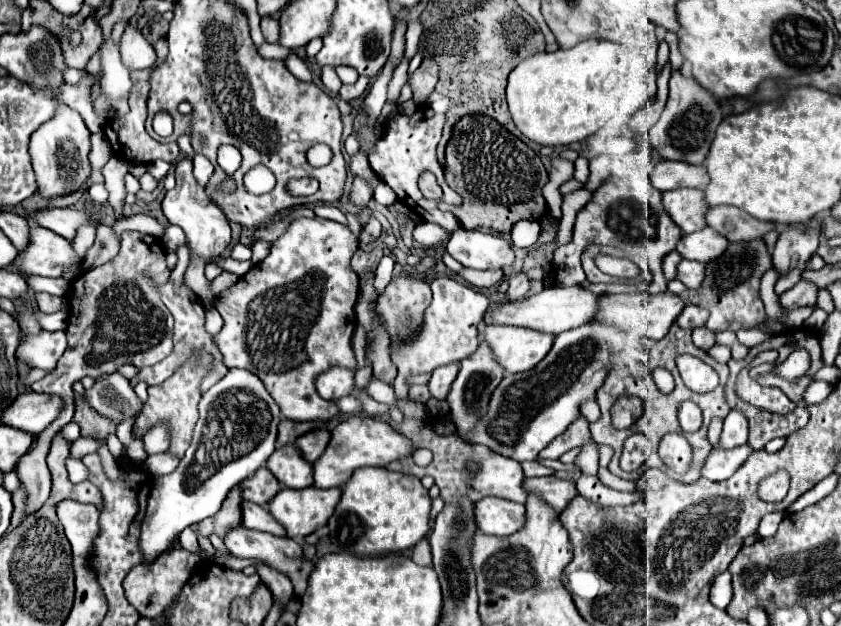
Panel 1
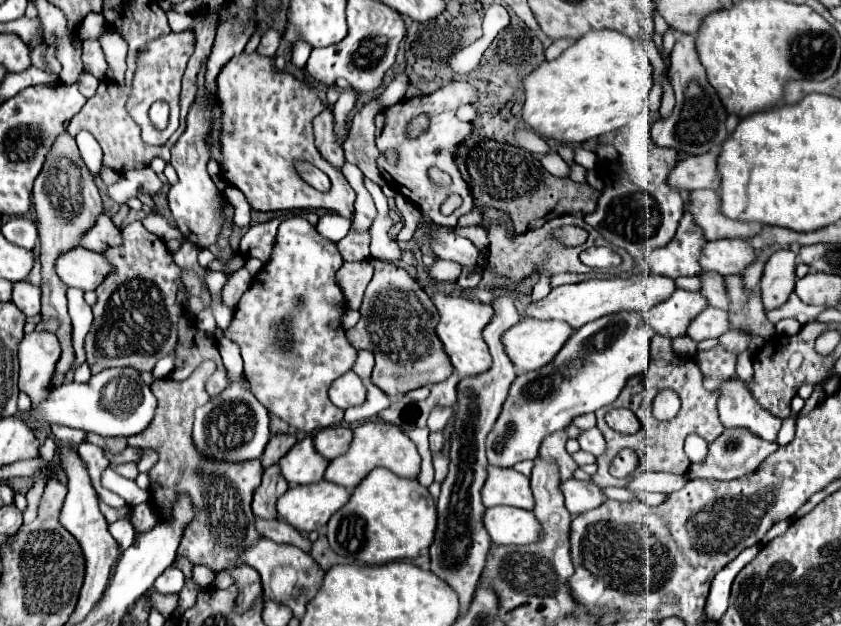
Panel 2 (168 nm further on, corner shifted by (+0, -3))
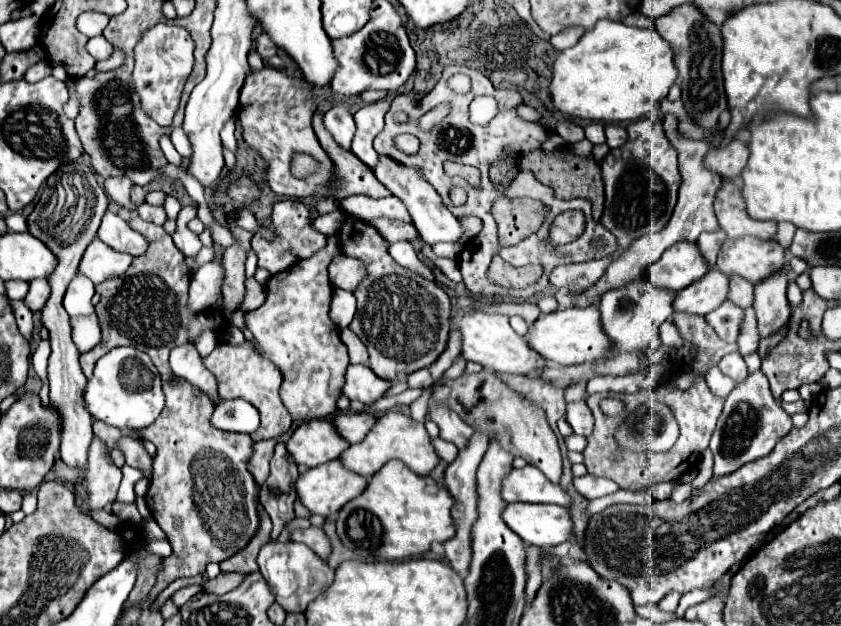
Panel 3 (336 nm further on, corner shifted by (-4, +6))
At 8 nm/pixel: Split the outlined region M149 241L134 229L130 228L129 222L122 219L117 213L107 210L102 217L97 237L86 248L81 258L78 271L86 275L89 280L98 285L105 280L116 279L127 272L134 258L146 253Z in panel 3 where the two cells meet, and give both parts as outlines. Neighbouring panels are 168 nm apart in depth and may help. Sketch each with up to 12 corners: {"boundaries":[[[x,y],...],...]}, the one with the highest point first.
{"boundaries":[[[107,210],[97,237],[137,257],[149,241],[117,213]],[[96,237],[78,271],[94,285],[122,276],[134,258]]]}

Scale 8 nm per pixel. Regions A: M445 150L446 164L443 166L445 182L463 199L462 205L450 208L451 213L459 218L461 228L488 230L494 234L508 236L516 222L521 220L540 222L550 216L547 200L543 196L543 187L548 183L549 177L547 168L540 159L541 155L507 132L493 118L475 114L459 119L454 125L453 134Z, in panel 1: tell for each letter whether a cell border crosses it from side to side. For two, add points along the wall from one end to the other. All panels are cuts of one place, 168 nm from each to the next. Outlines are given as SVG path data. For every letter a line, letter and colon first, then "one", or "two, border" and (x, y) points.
A: one

